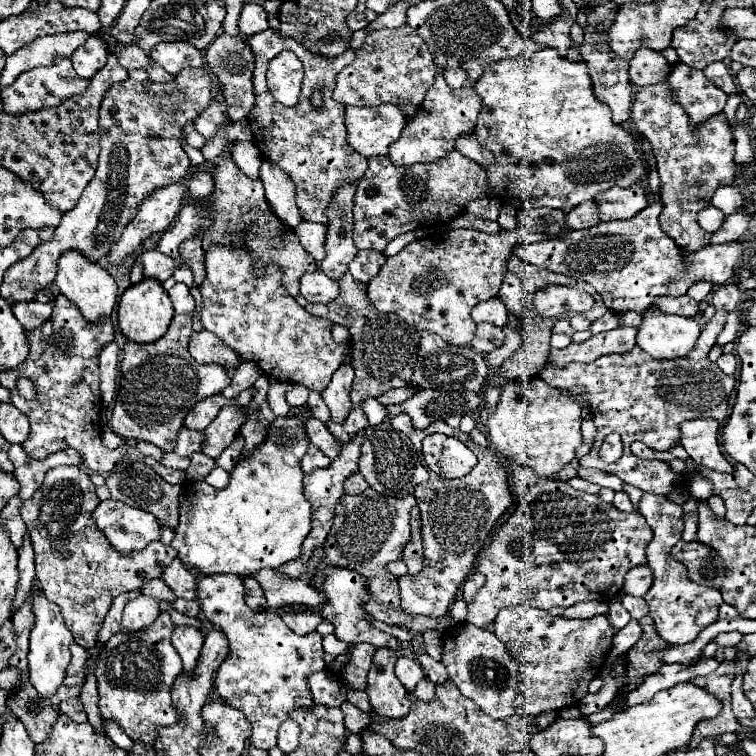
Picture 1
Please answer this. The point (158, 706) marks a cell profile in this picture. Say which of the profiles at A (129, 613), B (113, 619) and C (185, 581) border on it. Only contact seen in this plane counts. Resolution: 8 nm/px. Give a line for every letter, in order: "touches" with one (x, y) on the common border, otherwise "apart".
A: touches (141, 629)
B: touches (112, 636)
C: apart

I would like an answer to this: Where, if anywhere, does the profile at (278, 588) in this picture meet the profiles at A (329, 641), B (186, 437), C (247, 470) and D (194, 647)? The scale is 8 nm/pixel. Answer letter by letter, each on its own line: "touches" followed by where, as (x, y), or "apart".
A: apart
B: apart
C: touches (262, 568)
D: apart

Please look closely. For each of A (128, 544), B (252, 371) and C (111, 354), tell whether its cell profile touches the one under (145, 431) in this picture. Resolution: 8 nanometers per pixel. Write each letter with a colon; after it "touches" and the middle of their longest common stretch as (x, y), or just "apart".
A: apart
B: touches (227, 385)
C: touches (117, 377)

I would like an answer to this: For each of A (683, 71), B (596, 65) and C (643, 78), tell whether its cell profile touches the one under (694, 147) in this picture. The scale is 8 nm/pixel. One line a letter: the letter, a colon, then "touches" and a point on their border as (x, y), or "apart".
A: touches (684, 108)
B: touches (631, 104)
C: touches (651, 84)

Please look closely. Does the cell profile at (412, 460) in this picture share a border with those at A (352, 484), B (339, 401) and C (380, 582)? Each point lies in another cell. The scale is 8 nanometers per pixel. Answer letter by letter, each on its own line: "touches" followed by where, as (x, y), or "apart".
A: touches (363, 478)
B: apart
C: touches (388, 495)

